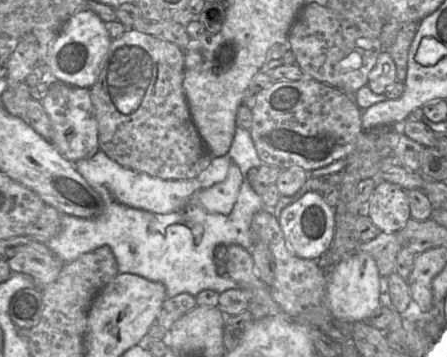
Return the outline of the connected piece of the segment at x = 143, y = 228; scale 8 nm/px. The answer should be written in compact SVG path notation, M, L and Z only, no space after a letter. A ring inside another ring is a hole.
M237 126L228 153L213 157L205 170L190 179L168 180L153 177L118 164L100 149L92 157L72 163L101 196L104 208L102 213L94 219L61 214L59 232L45 243L61 261L71 262L84 253L101 246L108 246L114 254L119 273L131 273L163 283L168 298L180 293L196 296L205 289L220 294L229 289L240 288L230 277L220 276L216 272L214 248L219 244L225 246L235 244L251 250L255 244L251 224L253 216L263 209L263 202L251 187L247 173L253 167L258 168L262 161L257 154L249 130Z

